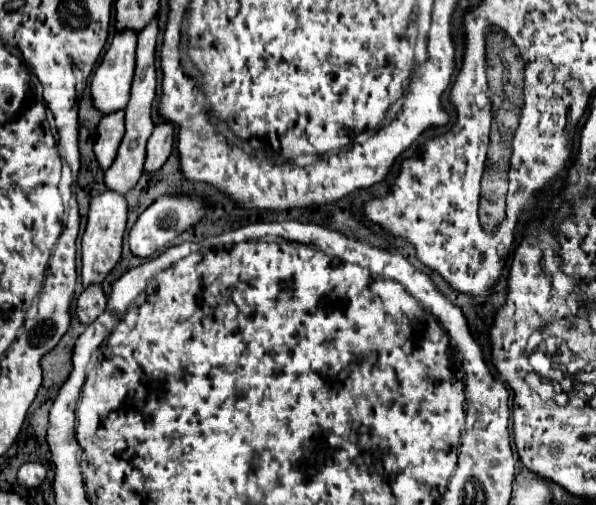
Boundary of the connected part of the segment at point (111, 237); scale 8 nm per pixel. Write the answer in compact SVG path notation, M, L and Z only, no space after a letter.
M104 192L90 202L90 214L88 214L88 226L82 234L82 286L88 288L92 284L102 284L106 274L116 266L122 252L122 236L126 230L128 220L128 204L122 194L116 192Z

